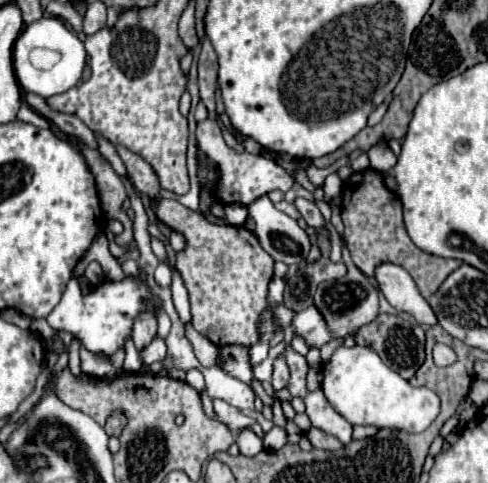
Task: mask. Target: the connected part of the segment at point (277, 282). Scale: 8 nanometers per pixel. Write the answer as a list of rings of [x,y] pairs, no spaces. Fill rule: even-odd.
[[[273,277],[273,281],[269,283],[269,303],[271,305],[277,305],[283,301],[283,287],[285,287],[285,281],[279,277]]]

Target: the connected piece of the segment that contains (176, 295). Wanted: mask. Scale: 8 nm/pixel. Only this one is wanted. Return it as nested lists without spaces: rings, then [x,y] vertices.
[[[171,269],[173,271],[173,283],[171,283],[171,291],[173,291],[173,303],[175,303],[175,309],[179,313],[179,317],[183,319],[183,323],[187,323],[191,319],[191,313],[189,313],[189,299],[187,299],[187,289],[183,285],[183,279],[179,275],[177,269]]]

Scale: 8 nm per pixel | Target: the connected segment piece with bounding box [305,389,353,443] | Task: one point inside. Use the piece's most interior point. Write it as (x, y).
(323, 416)

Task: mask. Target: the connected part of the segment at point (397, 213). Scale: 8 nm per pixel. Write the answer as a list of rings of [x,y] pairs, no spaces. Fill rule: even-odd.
[[[375,169],[353,173],[343,183],[341,197],[343,197],[341,219],[345,225],[347,247],[351,251],[353,263],[365,275],[373,275],[373,269],[377,263],[383,263],[383,261],[397,263],[407,269],[407,273],[413,277],[415,285],[419,287],[421,295],[429,299],[437,291],[437,287],[443,283],[443,279],[463,265],[463,261],[459,259],[455,261],[455,259],[445,259],[445,257],[435,257],[431,253],[425,253],[409,239],[403,225],[401,199],[385,185],[383,177]]]

